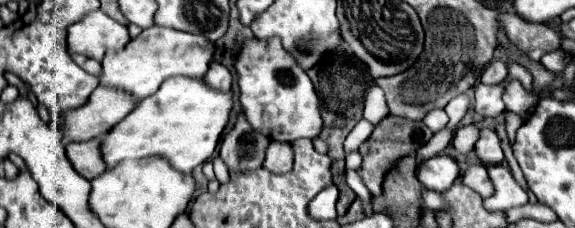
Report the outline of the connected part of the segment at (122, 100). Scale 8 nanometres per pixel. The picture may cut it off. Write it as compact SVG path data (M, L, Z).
M98 86L88 98L88 104L84 104L84 108L74 108L72 112L64 112L62 118L54 118L54 128L60 128L64 142L86 142L106 134L114 124L124 120L132 112L134 102L136 100L126 92Z

